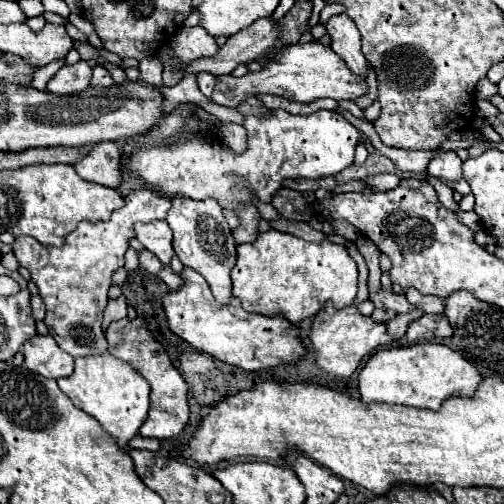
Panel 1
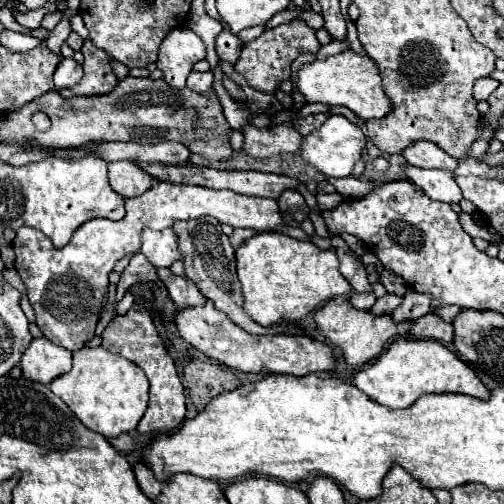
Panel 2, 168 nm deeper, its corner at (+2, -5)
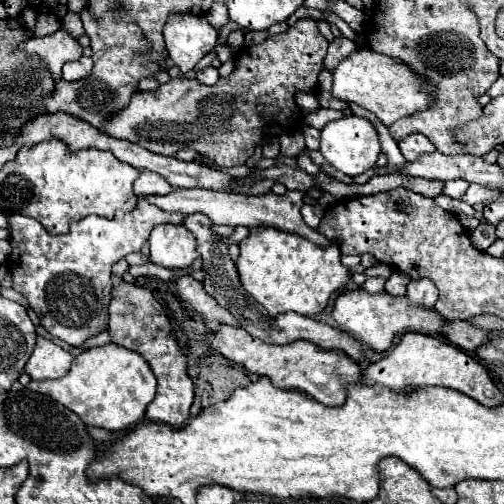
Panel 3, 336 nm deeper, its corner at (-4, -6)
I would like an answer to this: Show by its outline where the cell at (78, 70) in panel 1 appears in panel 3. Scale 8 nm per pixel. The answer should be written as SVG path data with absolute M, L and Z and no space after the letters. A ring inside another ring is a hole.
M82 56L82 58L78 58L78 60L74 60L74 62L68 62L68 64L64 64L64 80L68 80L68 82L74 82L74 80L82 80L82 78L86 78L88 74L90 74L90 70L92 70L92 60L90 58L86 58L86 56Z

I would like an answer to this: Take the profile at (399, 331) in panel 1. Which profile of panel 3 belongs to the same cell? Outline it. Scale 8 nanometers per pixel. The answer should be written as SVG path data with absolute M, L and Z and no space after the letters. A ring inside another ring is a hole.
M428 278L412 280L408 284L406 298L412 306L416 304L416 306L424 306L424 308L434 308L434 304L438 300L438 288Z

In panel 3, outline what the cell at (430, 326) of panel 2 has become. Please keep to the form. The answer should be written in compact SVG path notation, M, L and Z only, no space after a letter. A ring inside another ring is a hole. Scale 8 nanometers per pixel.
M458 320L458 322L446 322L442 326L442 332L446 334L446 338L460 350L464 352L472 352L476 350L488 336L486 330L480 330L476 326L472 326L466 320Z

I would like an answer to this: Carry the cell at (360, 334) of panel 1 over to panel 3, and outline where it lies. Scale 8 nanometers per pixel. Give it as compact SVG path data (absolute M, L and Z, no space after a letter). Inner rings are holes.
M362 288L358 290L350 290L344 292L336 298L334 302L334 310L332 310L332 318L336 320L336 324L348 332L352 338L356 338L360 344L372 348L374 352L384 352L392 346L392 340L402 334L402 332L424 332L424 334L440 334L442 328L442 316L436 310L424 308L424 306L410 306L406 296L398 296L392 298L386 292L380 294L368 294Z

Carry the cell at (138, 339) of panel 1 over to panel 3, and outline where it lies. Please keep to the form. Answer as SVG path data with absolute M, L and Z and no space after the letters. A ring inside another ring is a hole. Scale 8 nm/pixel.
M126 282L114 288L112 302L110 302L108 332L114 344L144 356L154 376L158 378L158 392L156 392L156 398L146 408L146 420L170 424L176 428L182 426L190 414L190 406L194 400L194 384L186 374L186 356L176 344L176 338L172 334L172 326L164 314L164 308L152 296L152 292L148 288L126 284Z

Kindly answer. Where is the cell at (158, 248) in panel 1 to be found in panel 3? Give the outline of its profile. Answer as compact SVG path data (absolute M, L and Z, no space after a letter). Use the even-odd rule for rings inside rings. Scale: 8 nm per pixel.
M156 226L150 234L150 262L164 268L188 268L198 258L196 242L184 226Z

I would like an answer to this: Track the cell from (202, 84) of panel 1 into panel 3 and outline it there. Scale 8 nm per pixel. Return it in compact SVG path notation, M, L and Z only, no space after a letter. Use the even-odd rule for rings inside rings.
M210 66L210 68L204 68L204 70L200 70L200 72L196 72L196 80L202 82L202 84L206 84L206 86L216 84L218 78L220 78L220 74L218 74L218 70L212 68L212 66Z

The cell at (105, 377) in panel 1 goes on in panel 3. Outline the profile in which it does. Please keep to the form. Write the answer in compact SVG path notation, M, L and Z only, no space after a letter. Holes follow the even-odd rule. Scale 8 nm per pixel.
M106 344L78 354L64 378L30 382L28 390L48 394L62 406L76 412L86 422L86 426L98 426L116 432L136 426L136 422L144 418L144 412L156 394L156 378L140 354L116 344Z

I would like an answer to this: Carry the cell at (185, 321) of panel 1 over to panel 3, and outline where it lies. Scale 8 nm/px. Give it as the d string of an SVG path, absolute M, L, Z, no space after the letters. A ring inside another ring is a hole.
M220 324L216 332L208 332L208 344L228 358L234 364L244 366L248 372L262 374L272 380L278 388L304 390L318 402L326 406L340 406L344 402L344 386L358 384L362 380L360 364L354 362L340 350L324 350L308 340L296 340L292 344L266 344L254 336L250 336L242 326L226 326Z

